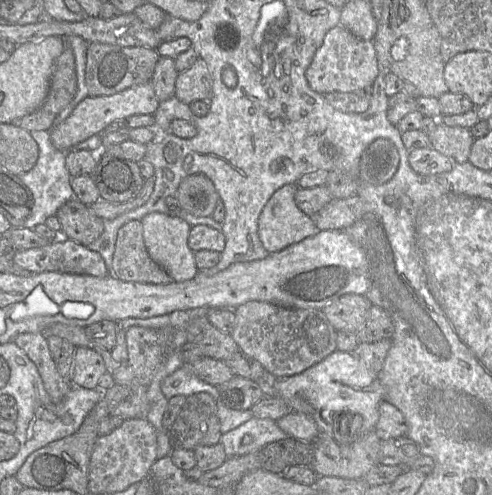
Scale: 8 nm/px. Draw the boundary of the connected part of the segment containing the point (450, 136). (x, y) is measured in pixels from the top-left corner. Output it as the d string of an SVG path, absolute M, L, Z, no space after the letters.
M438 122L436 129L427 135L430 146L450 158L454 164L468 161L475 140L470 128L447 126Z

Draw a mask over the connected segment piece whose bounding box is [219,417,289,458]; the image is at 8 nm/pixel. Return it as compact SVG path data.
M252 417L239 427L222 434L220 442L228 458L258 452L272 442L289 437L271 419Z

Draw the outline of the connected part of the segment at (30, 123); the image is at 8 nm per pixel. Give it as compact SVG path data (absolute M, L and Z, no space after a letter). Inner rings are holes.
M64 40L64 50L53 65L48 95L36 111L12 124L31 131L50 131L56 116L72 101L77 90L75 58Z

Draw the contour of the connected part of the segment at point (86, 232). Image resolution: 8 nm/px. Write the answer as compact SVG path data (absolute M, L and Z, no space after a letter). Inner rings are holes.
M75 198L63 204L55 215L61 224L60 237L84 246L97 240L104 231L104 220Z

